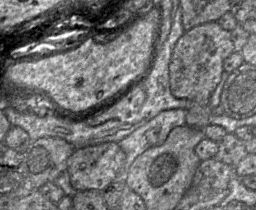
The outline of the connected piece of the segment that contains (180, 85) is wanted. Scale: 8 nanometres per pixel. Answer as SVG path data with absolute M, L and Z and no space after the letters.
M207 22L185 31L173 48L169 63L169 88L175 98L190 101L185 118L187 126L203 128L209 124L212 114L209 97L219 80L223 61L234 52L230 32L218 22Z

